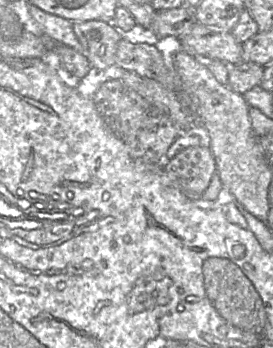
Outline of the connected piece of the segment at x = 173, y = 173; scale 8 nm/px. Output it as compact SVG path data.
M208 145L188 147L174 156L164 168L170 183L193 202L201 202L202 195L216 173L216 162Z

